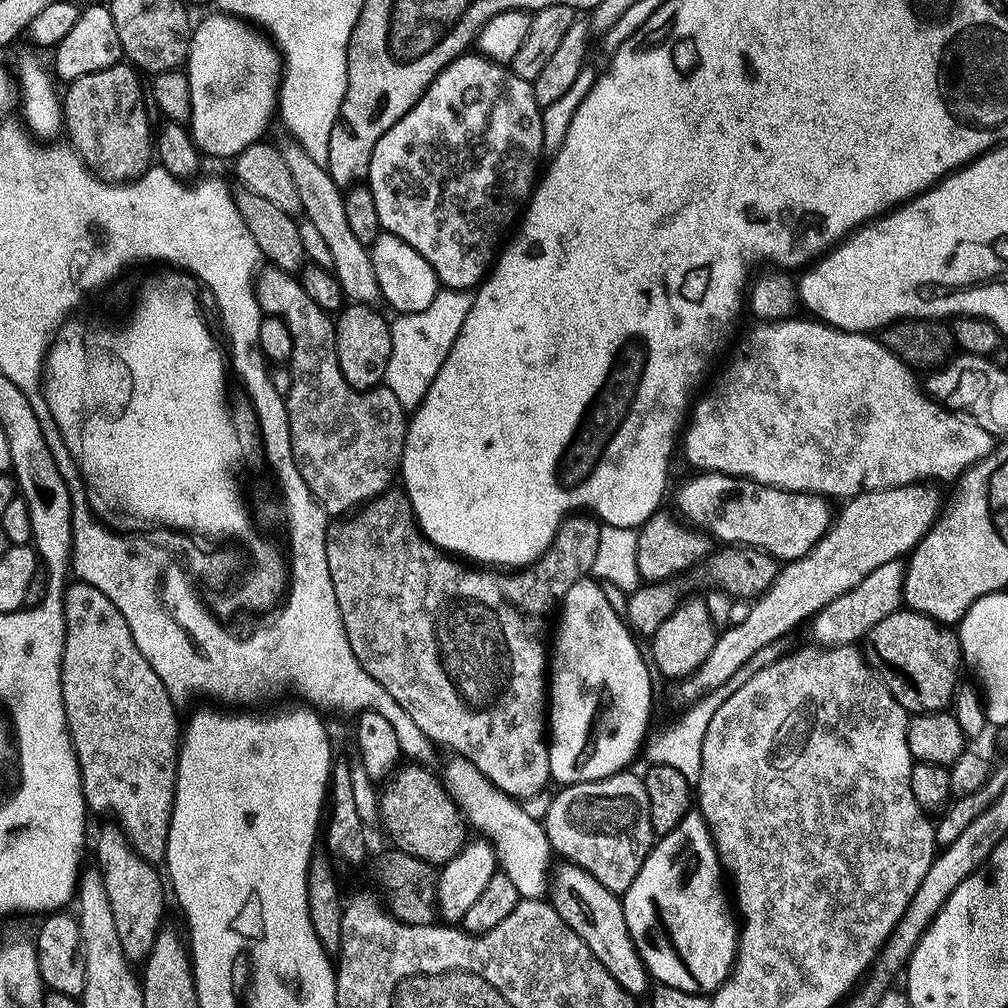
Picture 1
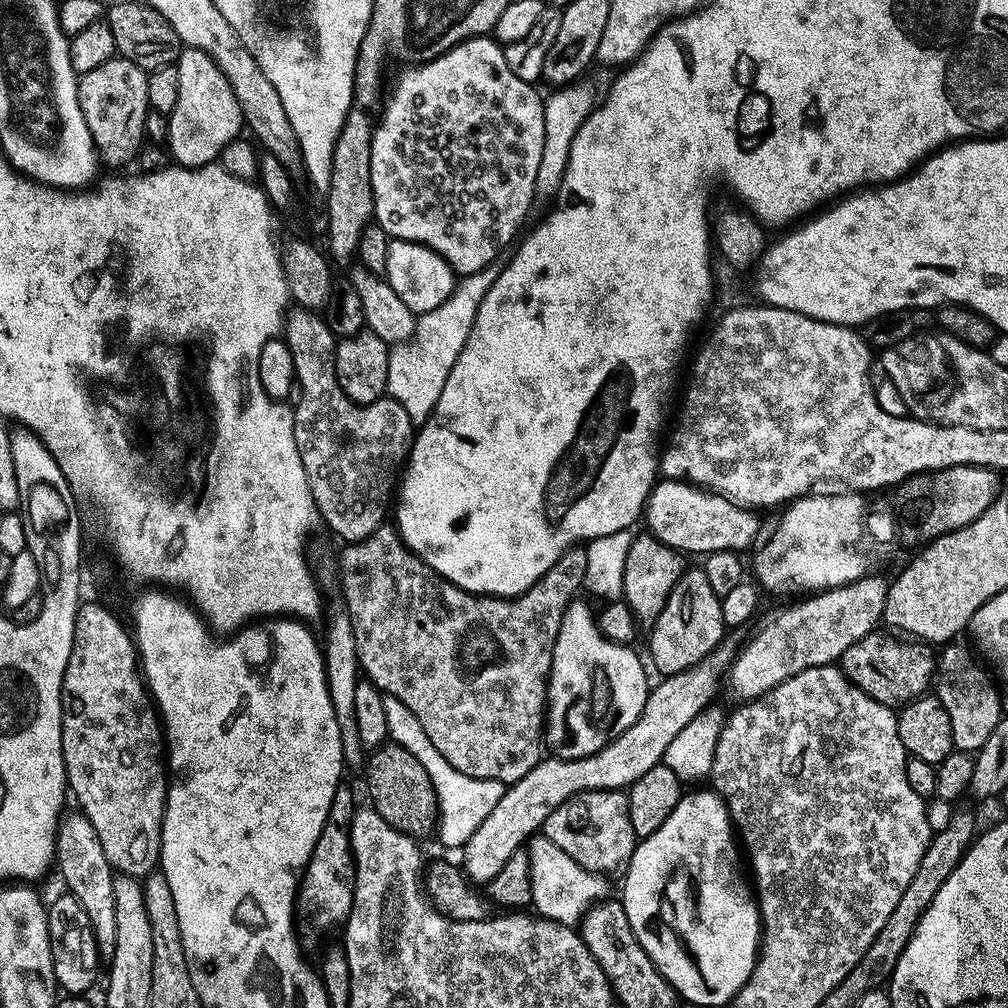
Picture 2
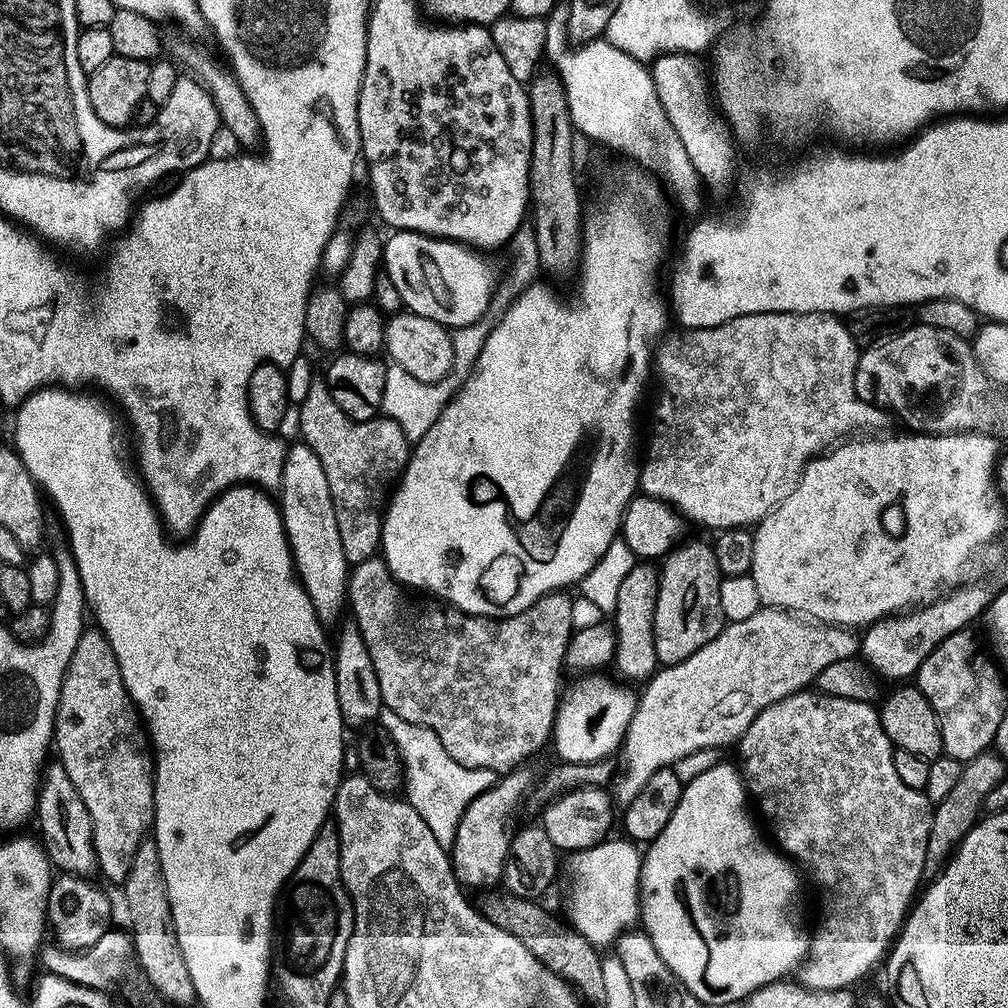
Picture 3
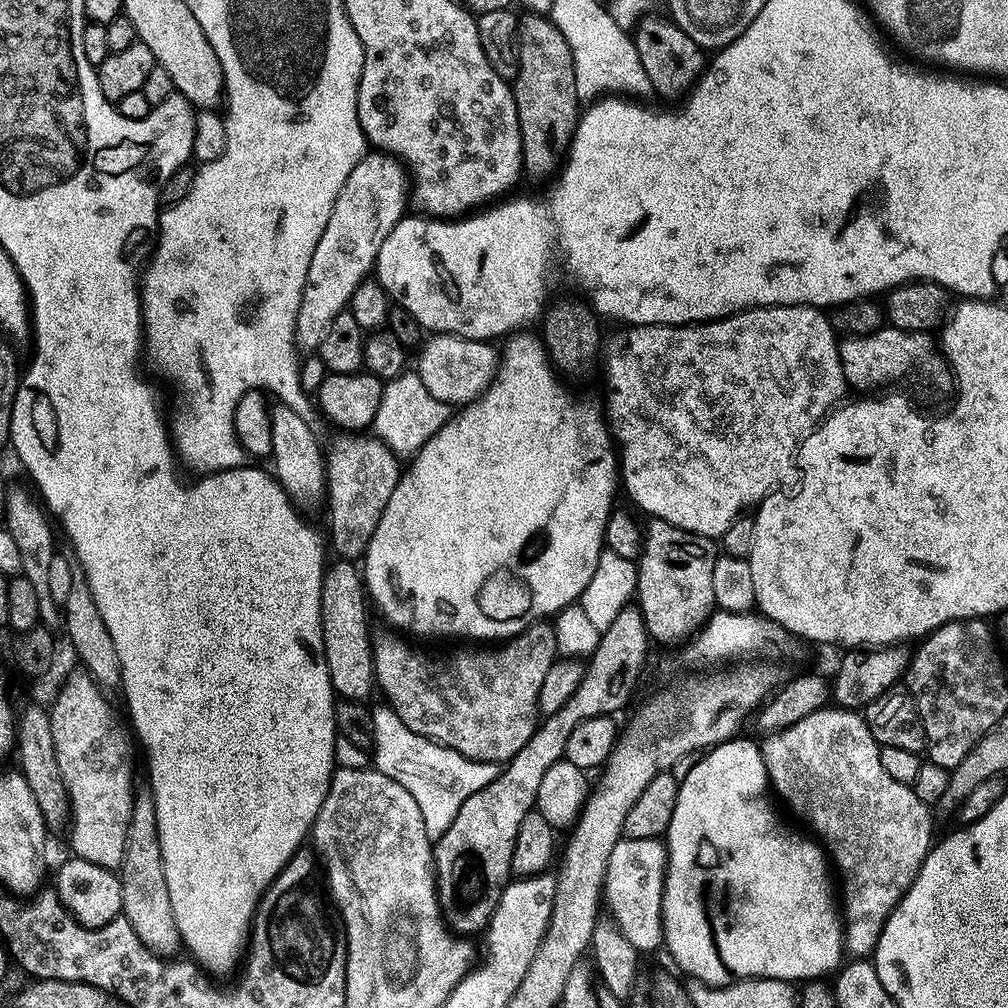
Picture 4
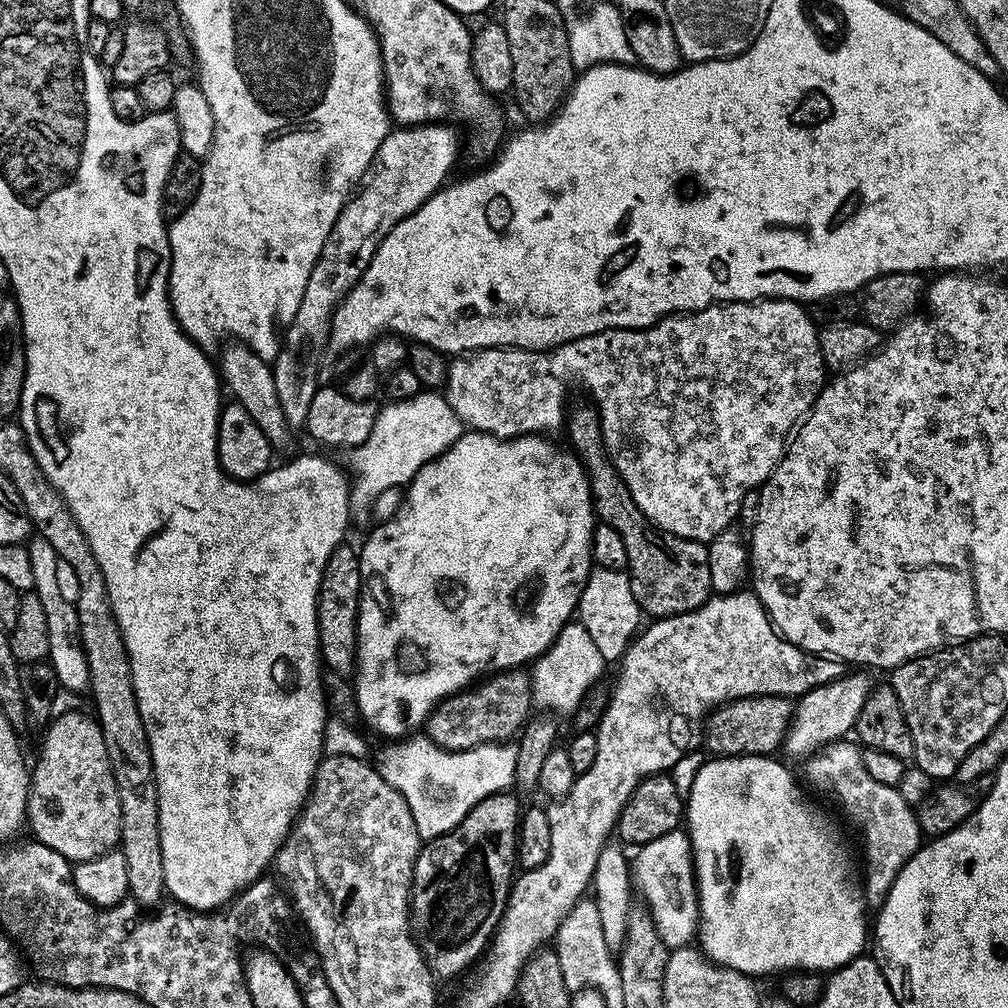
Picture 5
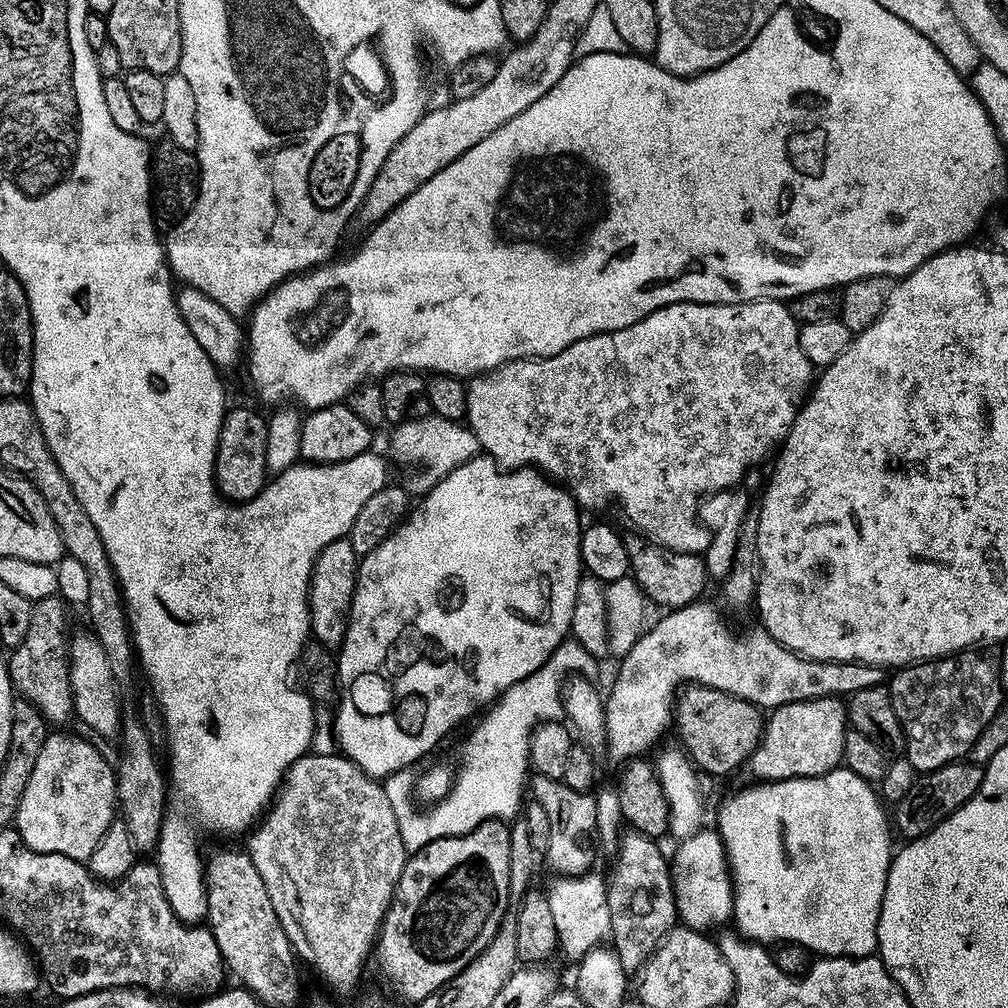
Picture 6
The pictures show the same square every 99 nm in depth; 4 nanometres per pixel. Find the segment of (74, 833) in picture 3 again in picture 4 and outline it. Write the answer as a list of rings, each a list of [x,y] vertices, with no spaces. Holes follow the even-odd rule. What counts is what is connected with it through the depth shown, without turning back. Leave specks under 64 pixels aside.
[[[28,704],[24,709],[19,709],[16,721],[15,755],[20,755],[18,771],[25,776],[35,801],[41,807],[41,813],[49,829],[55,830],[59,824],[67,825],[70,820],[68,806],[68,791],[62,782],[62,770],[58,770],[58,758],[54,750],[54,734],[50,730],[50,718],[45,709],[40,709],[36,704]]]

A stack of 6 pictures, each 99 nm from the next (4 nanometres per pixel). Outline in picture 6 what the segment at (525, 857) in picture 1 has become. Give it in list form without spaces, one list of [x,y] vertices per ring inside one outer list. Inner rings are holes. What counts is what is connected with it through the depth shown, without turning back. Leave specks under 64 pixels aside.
[[[701,830],[675,845],[676,857],[670,860],[672,883],[676,890],[676,911],[687,927],[708,930],[711,924],[724,924],[733,919],[732,898],[734,889],[730,879],[728,861],[719,831]]]

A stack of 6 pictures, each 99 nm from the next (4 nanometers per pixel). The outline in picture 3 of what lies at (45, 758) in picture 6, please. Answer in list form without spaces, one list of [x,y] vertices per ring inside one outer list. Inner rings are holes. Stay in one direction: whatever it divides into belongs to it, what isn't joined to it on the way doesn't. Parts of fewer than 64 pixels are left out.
[[[76,668],[76,676],[64,676],[62,686],[60,687],[60,697],[58,698],[58,707],[56,708],[56,731],[54,733],[54,752],[57,752],[58,762],[70,774],[70,782],[78,790],[82,802],[86,802],[86,810],[90,814],[92,823],[92,845],[96,851],[96,863],[98,872],[101,872],[110,883],[116,886],[123,885],[124,879],[130,874],[130,862],[138,850],[138,846],[153,831],[154,821],[156,819],[156,807],[154,806],[154,782],[156,774],[154,771],[154,753],[150,747],[150,737],[140,719],[140,711],[136,709],[136,704],[130,698],[130,694],[124,685],[122,670],[120,668]],[[68,680],[76,680],[76,688],[68,688]]]

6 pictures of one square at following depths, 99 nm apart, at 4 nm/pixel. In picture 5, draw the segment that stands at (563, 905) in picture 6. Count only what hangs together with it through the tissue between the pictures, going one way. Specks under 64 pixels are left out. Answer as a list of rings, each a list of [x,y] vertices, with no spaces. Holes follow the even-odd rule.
[[[594,899],[580,900],[563,919],[554,937],[554,950],[558,954],[568,992],[576,993],[584,988],[596,988],[608,996],[618,996],[622,992],[619,965],[606,942],[604,926]]]

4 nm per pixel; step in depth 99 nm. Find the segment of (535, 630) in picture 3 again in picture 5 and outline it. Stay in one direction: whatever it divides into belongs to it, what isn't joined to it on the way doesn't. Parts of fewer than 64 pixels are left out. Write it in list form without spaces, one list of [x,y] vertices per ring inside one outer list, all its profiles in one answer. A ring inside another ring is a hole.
[[[524,670],[497,672],[481,679],[471,690],[441,700],[426,721],[426,735],[438,747],[450,752],[464,752],[480,744],[508,742],[523,729],[533,708],[531,675]]]

